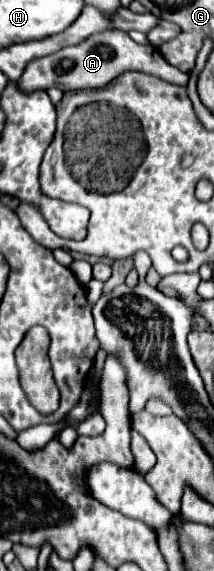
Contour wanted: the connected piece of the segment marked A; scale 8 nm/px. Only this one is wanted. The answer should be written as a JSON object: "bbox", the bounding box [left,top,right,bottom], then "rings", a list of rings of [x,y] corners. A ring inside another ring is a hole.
{"bbox":[17,31,189,103],"rings":[[[107,31],[101,35],[93,35],[91,39],[79,43],[79,45],[65,47],[53,55],[33,59],[17,83],[23,91],[51,87],[51,89],[47,89],[47,95],[51,97],[53,103],[57,103],[61,99],[63,91],[105,87],[109,81],[113,81],[117,75],[121,75],[125,71],[143,71],[143,73],[155,75],[155,77],[169,81],[169,83],[175,83],[175,85],[187,85],[187,79],[189,79],[187,73],[179,71],[177,67],[171,67],[163,59],[163,55],[159,53],[157,47],[147,45],[145,33],[129,31],[129,35],[127,35],[123,31]],[[139,43],[143,43],[143,45],[139,45]]]}

